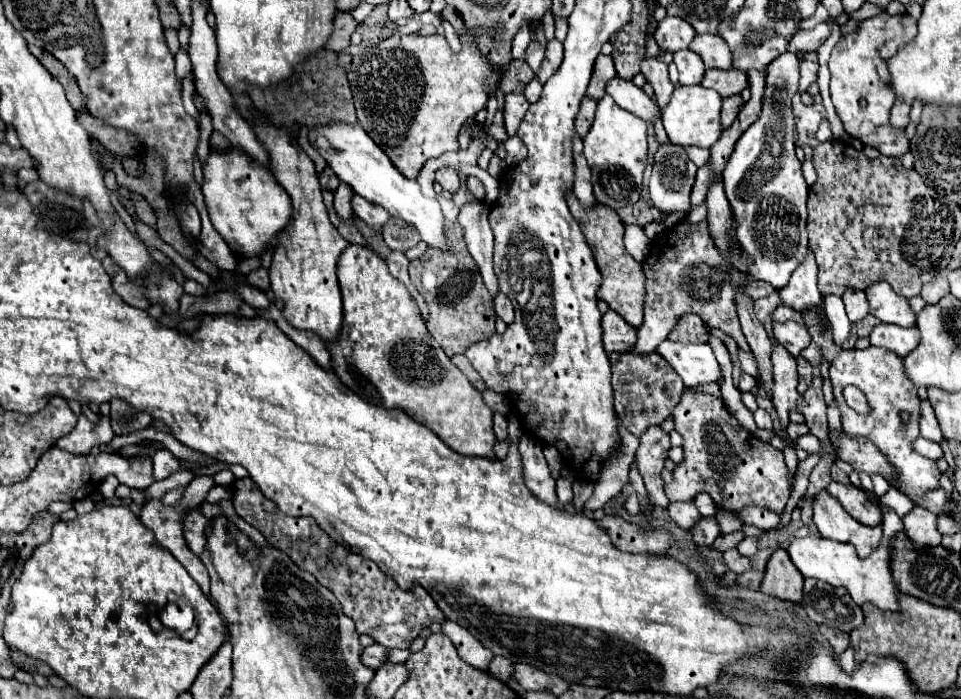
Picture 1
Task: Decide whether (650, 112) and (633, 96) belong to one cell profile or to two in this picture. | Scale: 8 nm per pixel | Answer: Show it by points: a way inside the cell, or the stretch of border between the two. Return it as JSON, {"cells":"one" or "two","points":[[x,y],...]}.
{"cells":"one","points":[[639,107]]}

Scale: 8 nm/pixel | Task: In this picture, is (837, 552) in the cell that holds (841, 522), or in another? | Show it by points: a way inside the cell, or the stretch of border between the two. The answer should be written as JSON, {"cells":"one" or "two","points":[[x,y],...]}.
{"cells":"two","points":[[821,536],[833,541],[854,545],[857,555],[862,560],[866,560],[875,549],[879,548],[883,540],[883,523]]}

